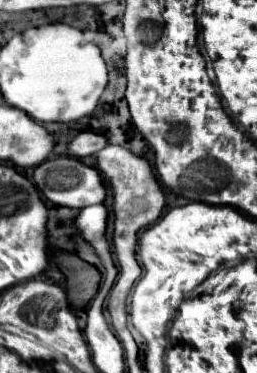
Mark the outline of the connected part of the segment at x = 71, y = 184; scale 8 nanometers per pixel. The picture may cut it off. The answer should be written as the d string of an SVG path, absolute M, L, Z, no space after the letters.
M61 155L61 157L51 157L51 159L43 161L33 171L33 183L47 201L51 201L53 205L59 205L59 207L81 209L85 205L103 203L103 199L105 199L105 187L103 187L101 175L97 175L97 169L83 165L79 159L73 159L73 157Z

